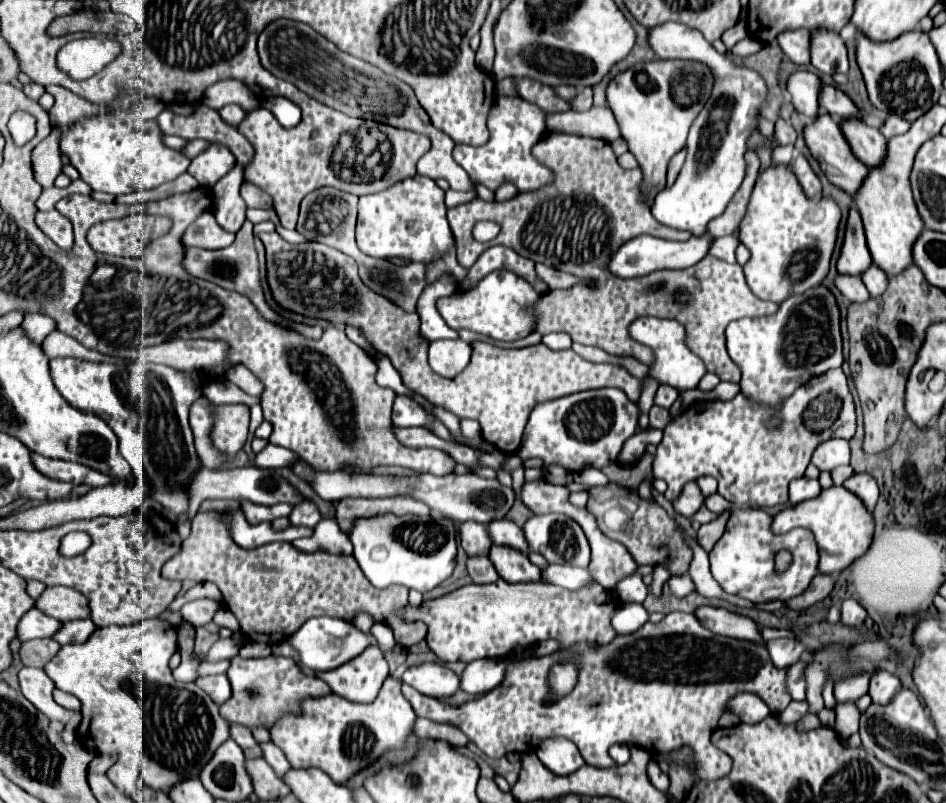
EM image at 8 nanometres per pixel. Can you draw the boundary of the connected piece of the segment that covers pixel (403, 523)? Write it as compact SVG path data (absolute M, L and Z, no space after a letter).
M391 512L375 514L371 518L353 520L349 540L353 542L355 560L375 588L401 584L411 590L429 592L445 582L455 570L457 524L449 518L395 516Z

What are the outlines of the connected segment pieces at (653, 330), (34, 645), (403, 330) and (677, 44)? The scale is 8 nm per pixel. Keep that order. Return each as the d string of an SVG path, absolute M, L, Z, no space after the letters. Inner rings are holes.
M643 316L637 318L631 326L629 326L629 334L633 336L633 340L649 346L653 350L653 364L649 366L649 378L657 380L659 384L669 384L679 392L685 390L695 390L699 380L707 374L707 368L703 364L703 360L693 354L687 346L687 332L685 326L677 320L665 320L665 318L655 318L655 316Z
M29 640L23 642L19 654L25 666L43 668L49 660L53 660L53 656L57 656L59 648L61 644L57 644L55 640Z
M261 234L261 240L267 250L269 284L281 306L305 316L359 326L369 342L373 342L381 354L391 358L407 388L427 398L433 406L441 406L453 412L461 420L477 420L481 424L485 440L495 444L505 454L513 454L521 446L521 436L529 412L541 400L553 400L583 390L613 386L621 388L631 402L639 402L643 380L631 376L623 366L583 360L571 348L553 352L543 343L519 350L507 350L493 344L475 342L473 360L469 362L465 372L451 380L441 378L439 374L433 374L427 364L425 348L429 342L419 334L419 316L401 312L401 308L369 290L357 276L357 264L355 274L349 274L353 270L353 258L341 254L339 250L327 250L317 242L293 246L283 242L283 238L277 234ZM317 252L321 252L321 260L317 260ZM317 276L321 276L321 282L317 282Z
M669 22L669 24L661 24L657 28L651 28L649 42L651 42L651 48L655 50L657 58L661 58L661 60L693 60L693 62L701 62L711 70L711 74L715 78L711 96L709 96L705 108L701 110L701 114L697 116L697 120L695 120L695 124L693 124L693 128L689 132L685 166L683 166L681 174L677 176L675 184L671 188L663 188L655 196L655 202L651 206L651 212L653 212L657 222L661 222L665 226L671 226L671 228L677 228L677 230L701 232L701 230L705 230L709 220L713 220L715 216L721 216L725 212L727 204L731 202L733 194L739 190L739 186L743 182L747 142L749 142L751 134L759 130L759 120L757 118L761 114L763 104L767 102L767 84L765 84L765 80L763 80L763 76L759 72L755 72L751 68L745 68L745 66L739 66L729 56L719 54L713 48L713 44L707 42L705 36L701 36L701 32L697 32L697 30L689 28L689 26Z

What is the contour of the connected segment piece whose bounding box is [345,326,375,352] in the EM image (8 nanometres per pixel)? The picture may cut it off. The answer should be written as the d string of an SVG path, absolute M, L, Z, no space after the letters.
M349 326L349 328L345 328L345 332L347 332L347 338L349 338L351 342L355 342L355 344L357 344L357 346L361 346L361 348L367 348L369 352L375 352L375 348L367 342L367 338L359 332L359 328Z

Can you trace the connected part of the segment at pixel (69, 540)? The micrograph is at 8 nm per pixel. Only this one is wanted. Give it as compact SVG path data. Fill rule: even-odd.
M69 532L63 540L61 540L61 552L65 556L77 556L81 554L85 548L89 548L91 544L91 536L87 532Z

